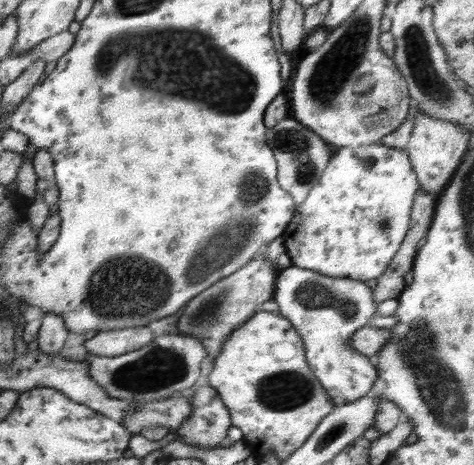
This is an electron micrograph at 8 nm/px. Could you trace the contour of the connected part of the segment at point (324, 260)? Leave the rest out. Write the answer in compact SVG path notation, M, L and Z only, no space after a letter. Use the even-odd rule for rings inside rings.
M378 142L335 150L323 175L305 201L296 207L293 219L282 234L284 252L291 258L293 266L329 277L363 282L377 279L387 269L409 231L410 213L419 189L418 177L405 148L397 149Z

